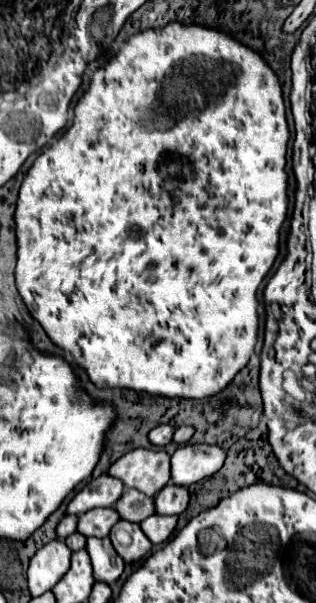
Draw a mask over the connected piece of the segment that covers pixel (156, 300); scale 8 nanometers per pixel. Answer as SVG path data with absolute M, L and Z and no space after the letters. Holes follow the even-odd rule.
M170 23L162 29L148 29L144 33L134 35L132 39L126 41L126 45L106 63L106 67L98 69L92 77L90 89L80 97L76 109L74 109L74 123L72 127L54 143L50 145L30 167L22 187L20 187L20 195L18 195L18 209L16 209L16 237L18 237L18 265L16 265L16 287L18 293L22 295L28 311L32 313L32 317L46 329L48 337L60 345L64 351L68 351L72 355L72 359L86 369L90 381L98 387L128 387L134 391L146 391L152 395L162 395L162 397L184 397L184 399L204 399L208 395L214 395L218 391L222 391L232 379L234 375L248 363L250 355L254 353L254 345L256 345L256 337L258 337L258 307L256 307L256 291L258 285L262 283L262 279L266 277L266 273L270 271L276 255L278 255L278 237L280 237L280 227L284 223L286 217L286 209L288 209L288 195L286 195L286 145L288 145L288 123L286 123L286 109L284 109L284 99L282 99L282 89L278 85L278 79L272 71L268 71L268 67L264 65L264 59L258 53L252 53L250 49L244 49L244 45L240 45L238 41L232 41L232 37L220 33L220 31L212 31L206 27L182 27L178 23ZM182 157L186 163L182 163L178 167L176 177L168 177L168 165L172 165L172 159ZM184 333L212 333L212 341L208 341L208 337L204 337L204 341L200 341L200 357L184 357Z

